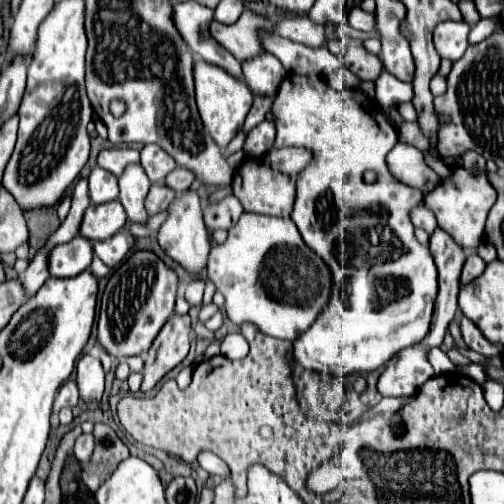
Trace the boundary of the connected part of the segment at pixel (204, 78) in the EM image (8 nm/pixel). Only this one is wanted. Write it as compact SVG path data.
M199 60L193 66L193 80L195 80L195 98L197 98L199 116L205 128L209 130L211 138L215 140L215 144L219 148L225 148L231 142L231 138L241 130L245 116L253 104L253 94L241 80L231 78L229 74L219 70L219 66L211 66L203 60Z

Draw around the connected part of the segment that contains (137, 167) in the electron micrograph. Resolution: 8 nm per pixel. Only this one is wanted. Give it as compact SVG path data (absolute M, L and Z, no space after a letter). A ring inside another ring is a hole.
M131 164L119 176L119 202L133 222L145 222L147 212L143 206L145 194L149 192L149 178L141 164Z

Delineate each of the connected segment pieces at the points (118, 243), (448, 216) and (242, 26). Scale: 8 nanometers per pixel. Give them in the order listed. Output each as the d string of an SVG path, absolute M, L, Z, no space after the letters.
M117 232L115 236L95 242L93 244L93 254L101 258L101 262L109 268L115 268L117 264L121 264L133 250L133 242L135 238L125 234L125 232Z
M455 168L451 178L445 178L439 188L425 196L427 207L433 211L438 226L445 230L462 248L477 248L484 240L484 227L489 210L497 199L487 174L473 176L465 168Z
M247 10L241 14L241 18L235 24L229 24L229 26L219 24L217 20L211 20L209 34L225 50L229 50L239 62L243 62L243 60L249 60L249 58L265 52L257 38L259 28L273 32L273 22Z

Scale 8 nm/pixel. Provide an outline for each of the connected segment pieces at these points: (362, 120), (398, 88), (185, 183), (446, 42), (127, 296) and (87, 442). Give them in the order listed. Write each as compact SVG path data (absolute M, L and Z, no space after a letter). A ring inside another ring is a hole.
M335 73L329 76L309 76L323 78L327 86L311 86L307 76L287 76L275 94L273 114L275 114L276 139L272 149L283 146L307 148L311 152L311 162L299 174L295 174L295 184L291 176L271 170L267 164L245 160L233 176L233 196L243 202L247 212L259 212L269 216L289 216L301 232L303 242L315 254L323 258L333 274L333 290L327 306L319 312L319 318L295 340L295 360L303 368L315 368L315 372L349 376L355 372L373 372L385 366L399 350L419 344L427 336L431 322L431 312L437 296L437 268L429 254L429 248L415 240L409 210L423 198L421 190L403 186L397 182L385 164L387 152L397 144L397 128L387 120L381 106L371 102L359 92L337 92L331 86ZM367 170L377 172L377 180L367 184L363 174ZM359 206L369 206L369 232L363 232L359 224Z
M383 70L383 74L379 74L375 80L375 98L383 108L389 108L401 102L409 102L413 98L413 88L411 84L401 82Z
M175 168L171 174L167 174L165 186L173 188L175 192L183 192L183 190L187 190L191 186L193 180L195 180L195 176L187 168Z
M441 22L433 32L433 44L437 54L451 62L459 60L469 46L469 30L471 26L467 22Z
M135 250L109 276L101 296L97 340L115 358L145 354L175 308L177 274L149 250Z
M81 434L77 440L75 440L75 450L73 450L77 462L83 466L89 462L91 454L93 454L93 434Z

